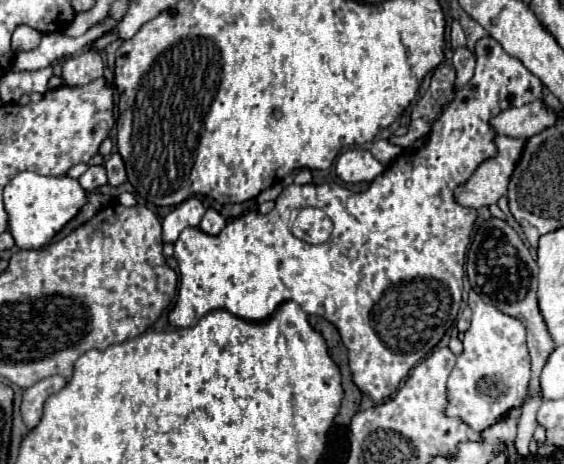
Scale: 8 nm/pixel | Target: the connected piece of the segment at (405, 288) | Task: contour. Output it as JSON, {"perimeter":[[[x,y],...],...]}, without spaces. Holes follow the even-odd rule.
{"perimeter":[[[485,36],[481,40],[477,40],[475,44],[475,58],[477,58],[477,68],[475,68],[475,74],[473,78],[457,92],[455,100],[449,104],[449,108],[443,112],[443,116],[433,124],[433,130],[429,134],[429,140],[425,144],[425,148],[421,150],[409,150],[407,154],[401,154],[391,168],[387,168],[381,176],[377,176],[367,190],[363,192],[351,192],[347,186],[343,184],[337,184],[337,182],[329,182],[329,184],[307,184],[299,186],[297,184],[289,184],[283,188],[281,196],[275,200],[275,208],[269,212],[269,214],[259,214],[257,210],[255,212],[249,212],[249,214],[243,214],[239,218],[235,218],[233,222],[229,222],[217,236],[211,236],[211,234],[205,234],[201,232],[199,228],[185,228],[179,236],[179,240],[175,242],[175,254],[173,258],[177,260],[179,264],[179,294],[177,294],[177,302],[175,306],[171,308],[169,312],[169,324],[177,326],[177,328],[187,328],[187,326],[195,326],[209,310],[217,310],[217,308],[223,308],[239,318],[245,318],[245,320],[265,320],[267,316],[271,316],[275,312],[275,308],[283,302],[283,300],[295,300],[301,310],[305,314],[317,314],[317,316],[323,316],[327,318],[331,324],[337,326],[341,338],[343,338],[343,344],[349,352],[349,368],[351,368],[351,374],[353,374],[353,382],[361,388],[363,394],[369,394],[375,402],[383,402],[387,400],[397,388],[399,388],[399,382],[407,376],[407,372],[421,360],[425,358],[435,346],[437,342],[443,338],[445,330],[455,322],[457,318],[457,312],[459,312],[459,306],[461,306],[461,292],[463,292],[463,276],[465,276],[465,254],[467,254],[467,246],[469,246],[469,234],[473,230],[473,224],[477,220],[477,210],[475,208],[465,208],[461,204],[457,204],[457,200],[453,198],[453,190],[457,186],[461,186],[461,182],[467,182],[473,174],[473,170],[477,170],[477,166],[481,162],[485,162],[485,158],[495,158],[497,156],[497,144],[495,144],[495,138],[497,138],[497,132],[493,130],[493,126],[489,126],[489,120],[495,118],[497,114],[501,114],[501,110],[509,110],[513,106],[523,106],[523,104],[529,104],[529,102],[535,102],[535,100],[541,100],[543,98],[543,82],[531,74],[517,58],[509,56],[503,46],[491,38],[491,36]],[[313,207],[323,210],[331,222],[333,222],[333,234],[331,238],[325,242],[325,244],[307,244],[307,242],[301,242],[299,238],[295,238],[287,226],[287,218],[291,216],[293,208]]]}

